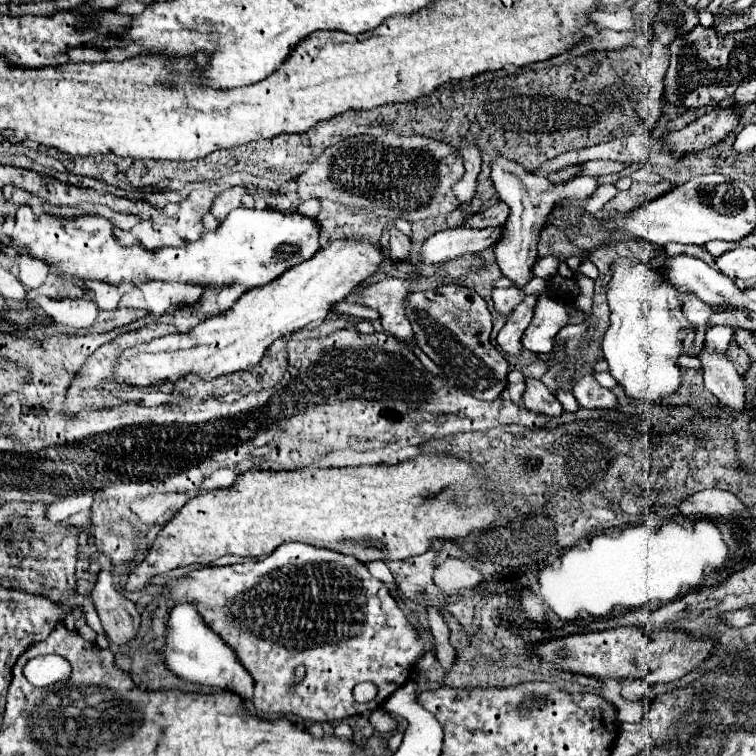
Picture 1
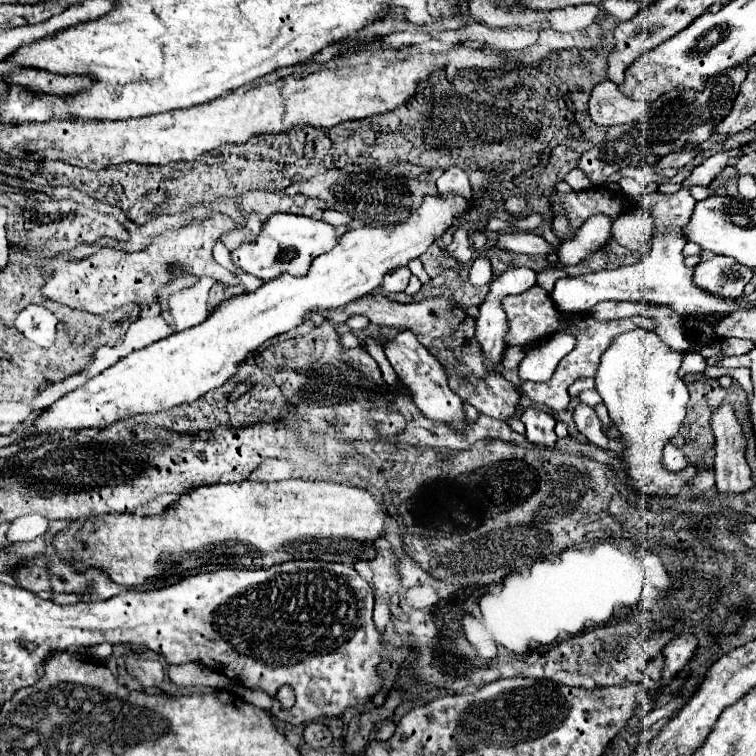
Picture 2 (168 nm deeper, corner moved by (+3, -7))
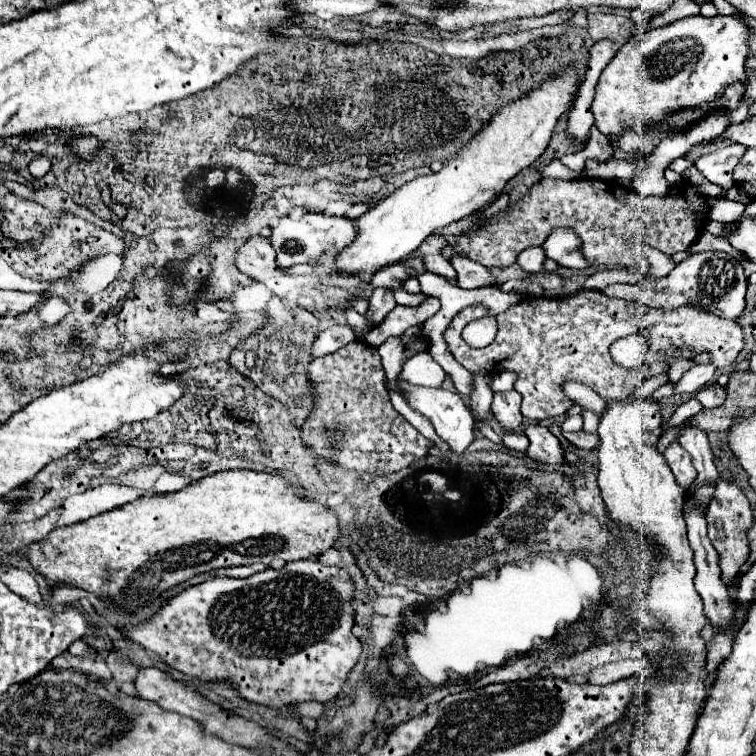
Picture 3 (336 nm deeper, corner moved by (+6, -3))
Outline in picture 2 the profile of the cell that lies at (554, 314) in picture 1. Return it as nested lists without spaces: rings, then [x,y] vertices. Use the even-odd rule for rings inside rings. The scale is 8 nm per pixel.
[[[507,348],[501,364],[503,364],[505,370],[513,370],[513,368],[519,366],[519,362],[523,360],[523,356],[525,356],[525,348]]]

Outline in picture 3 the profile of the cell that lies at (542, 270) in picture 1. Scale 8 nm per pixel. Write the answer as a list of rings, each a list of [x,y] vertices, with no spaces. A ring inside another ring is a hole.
[[[536,246],[536,248],[526,248],[526,250],[522,250],[516,262],[518,262],[526,272],[534,274],[534,272],[540,272],[540,270],[544,268],[544,260],[546,260],[544,248]],[[522,254],[524,254],[524,256],[522,256]]]

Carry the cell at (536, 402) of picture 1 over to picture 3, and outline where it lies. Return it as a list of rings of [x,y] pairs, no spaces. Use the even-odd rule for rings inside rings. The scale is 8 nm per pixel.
[[[530,424],[524,434],[530,440],[530,446],[528,446],[526,454],[532,460],[538,460],[538,462],[544,462],[544,464],[564,462],[564,456],[562,456],[562,450],[560,450],[560,442],[546,426]]]

